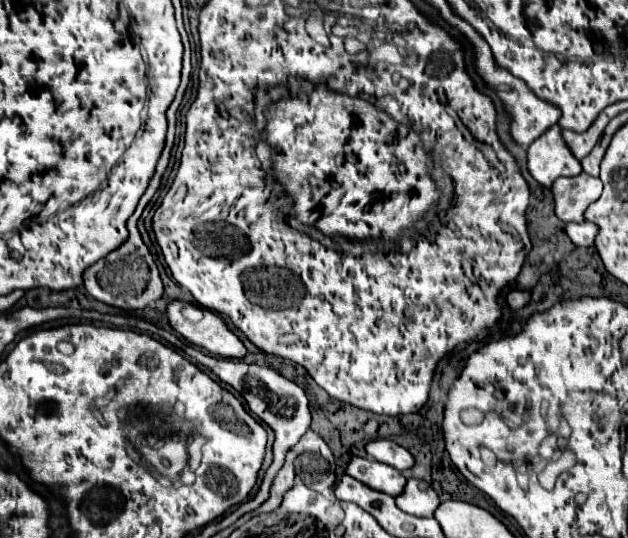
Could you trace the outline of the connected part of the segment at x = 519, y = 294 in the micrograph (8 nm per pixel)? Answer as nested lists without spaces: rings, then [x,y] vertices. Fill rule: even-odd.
[[[513,289],[513,291],[509,291],[509,293],[505,295],[505,303],[507,303],[511,309],[521,309],[525,303],[529,303],[529,293],[527,293],[527,291],[517,291],[517,289]]]

